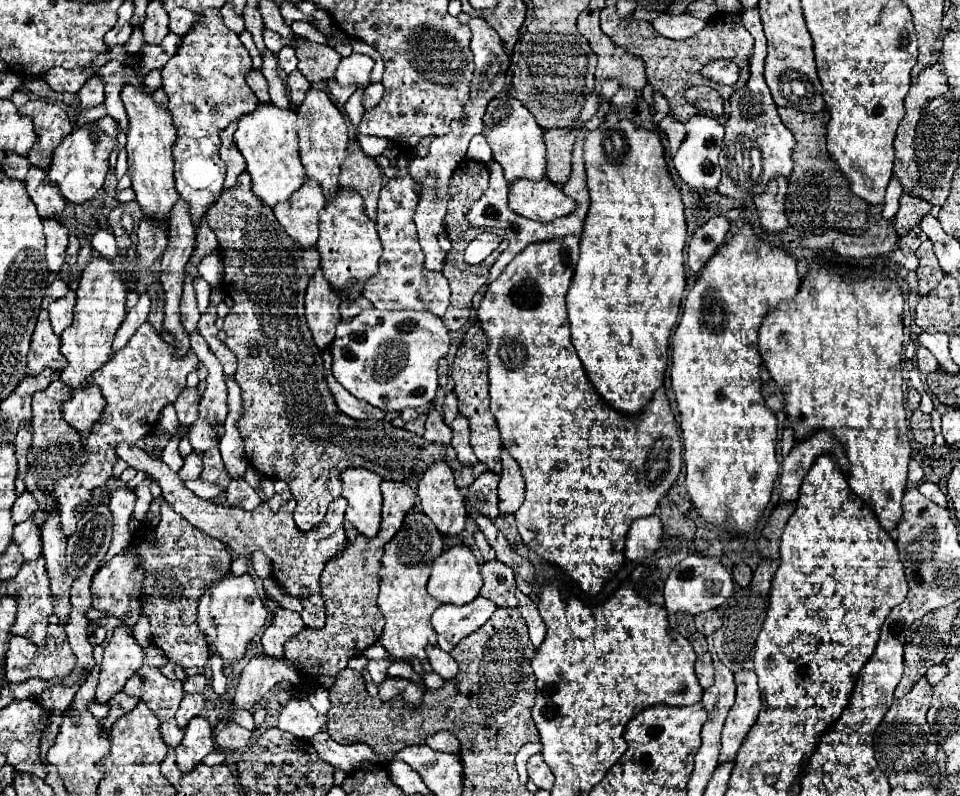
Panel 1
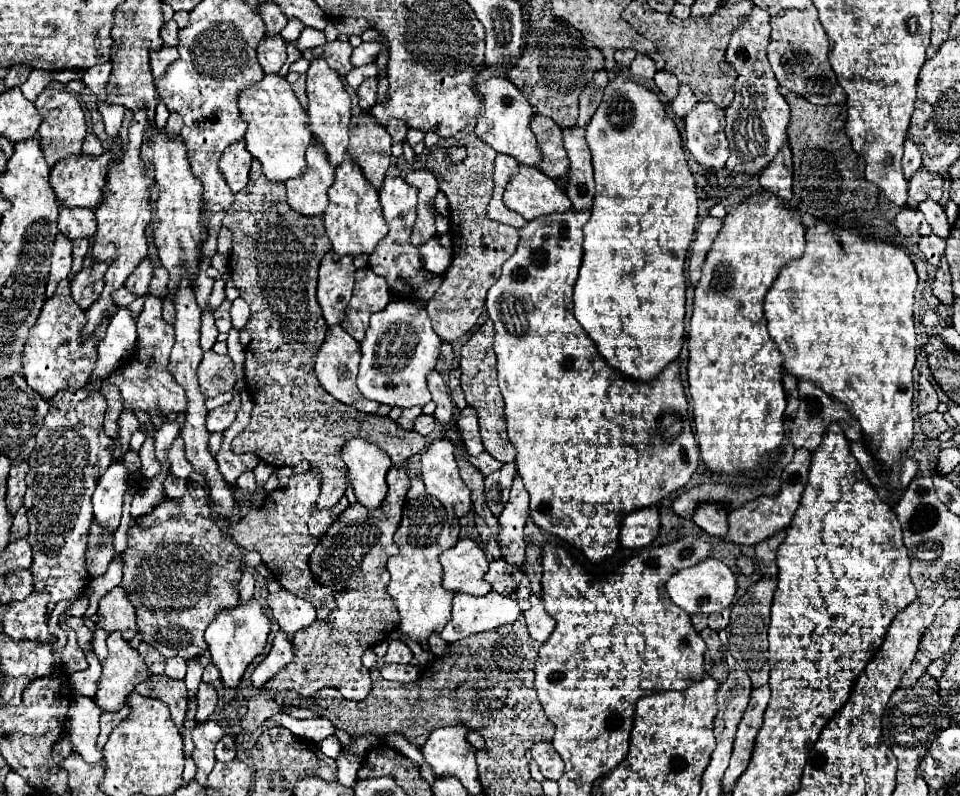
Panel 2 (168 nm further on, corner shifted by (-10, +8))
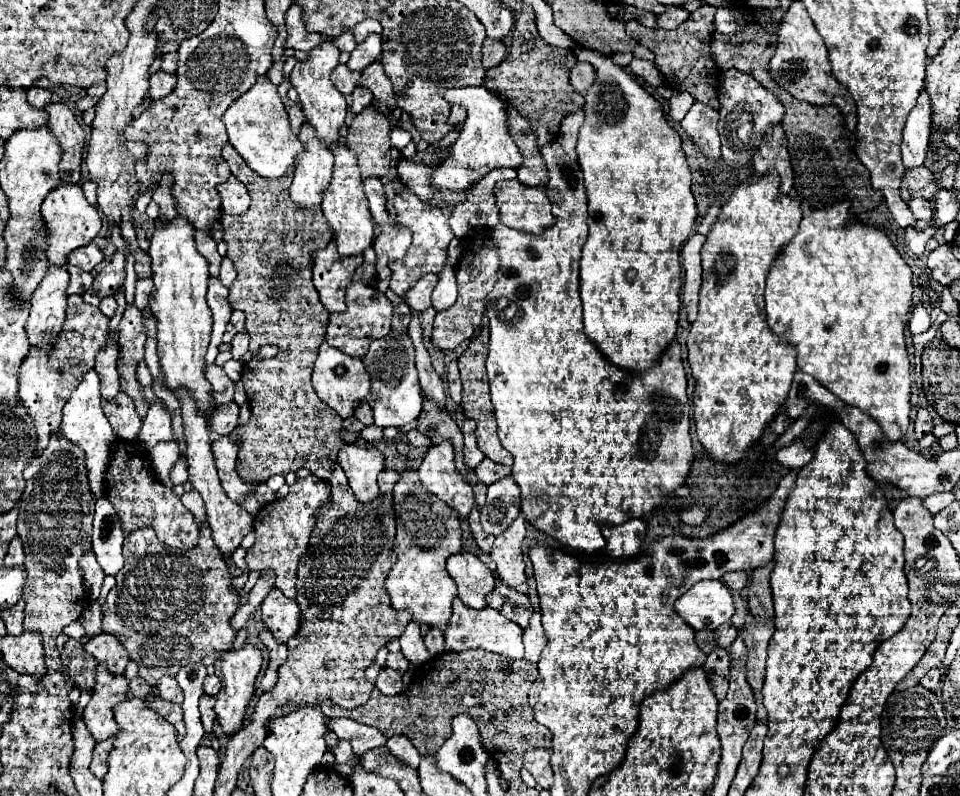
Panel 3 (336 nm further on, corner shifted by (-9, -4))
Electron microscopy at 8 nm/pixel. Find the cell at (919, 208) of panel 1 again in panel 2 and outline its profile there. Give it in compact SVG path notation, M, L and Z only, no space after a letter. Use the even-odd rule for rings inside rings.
M922 168L912 176L908 184L908 196L910 196L908 208L916 208L916 204L924 202L926 198L934 198L936 202L940 202L942 194L944 194L944 180Z

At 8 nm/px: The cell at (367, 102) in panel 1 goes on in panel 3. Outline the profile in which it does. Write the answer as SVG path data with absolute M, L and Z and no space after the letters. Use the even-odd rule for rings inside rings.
M357 86L355 90L353 90L353 104L351 104L351 110L353 110L353 114L359 114L367 104L371 104L373 102L373 94L367 90L367 88L363 88L363 86Z

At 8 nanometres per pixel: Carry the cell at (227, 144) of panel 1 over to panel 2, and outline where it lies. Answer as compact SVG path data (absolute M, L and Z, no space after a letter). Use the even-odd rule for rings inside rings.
M244 140L234 142L234 146L228 146L222 160L220 160L220 170L224 172L226 182L230 184L232 192L240 192L246 182L248 182L248 172L250 172L250 152L246 150Z

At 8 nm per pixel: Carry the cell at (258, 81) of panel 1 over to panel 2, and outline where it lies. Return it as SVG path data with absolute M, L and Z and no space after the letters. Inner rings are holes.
M276 36L272 40L262 38L262 42L258 46L258 62L260 62L264 74L278 74L284 60L286 60L284 40L280 36Z

